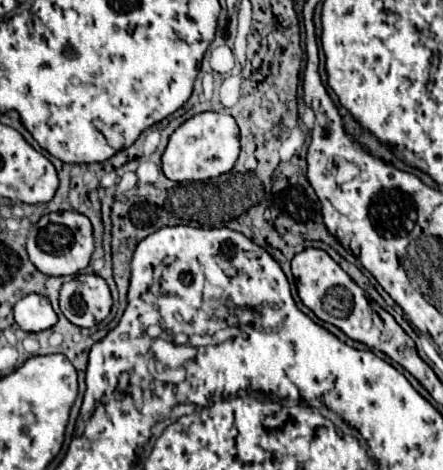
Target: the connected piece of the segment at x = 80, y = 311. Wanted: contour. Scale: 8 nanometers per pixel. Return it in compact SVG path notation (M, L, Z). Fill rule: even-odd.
M83 273L63 283L59 305L73 325L95 327L111 311L111 293L103 277Z

